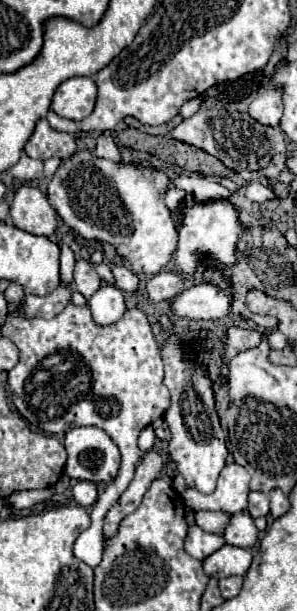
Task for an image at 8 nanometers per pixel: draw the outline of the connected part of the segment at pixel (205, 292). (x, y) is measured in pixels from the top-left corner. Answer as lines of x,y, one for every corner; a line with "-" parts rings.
195,284
171,300
171,310
179,318
217,320
229,312
229,296
213,284

